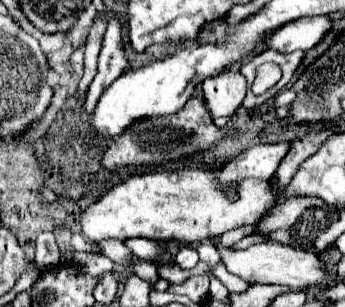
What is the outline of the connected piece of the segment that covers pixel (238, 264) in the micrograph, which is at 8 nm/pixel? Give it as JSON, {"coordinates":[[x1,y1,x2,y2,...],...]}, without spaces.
{"coordinates":[[211,238,211,242,217,248,221,262,227,266,227,270,231,274,247,280,249,284,285,284,291,288,301,288,301,286,313,288,317,284,327,284,327,280,329,280,329,272,325,270,325,264,311,252,283,246,279,242,263,242,263,244,249,246,245,250,221,246,217,238]]}

